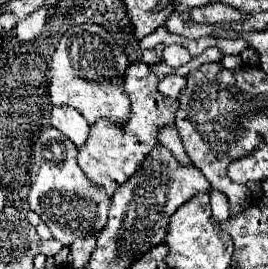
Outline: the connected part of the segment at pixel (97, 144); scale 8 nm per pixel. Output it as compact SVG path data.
M215 46L215 48L207 48L203 54L199 54L197 58L191 58L185 66L179 68L169 68L165 62L159 62L159 64L133 62L123 80L123 88L131 98L131 120L123 128L115 128L115 124L107 124L105 120L99 120L99 124L91 126L87 144L79 150L79 166L87 174L87 178L93 184L101 186L107 192L107 196L113 196L117 186L123 184L123 180L129 180L135 174L135 170L139 170L139 164L143 164L145 156L157 146L157 128L163 124L173 124L175 120L177 100L159 94L157 90L159 80L169 74L186 77L191 70L199 68L201 64L219 62L221 58L223 58L223 52L221 48Z

